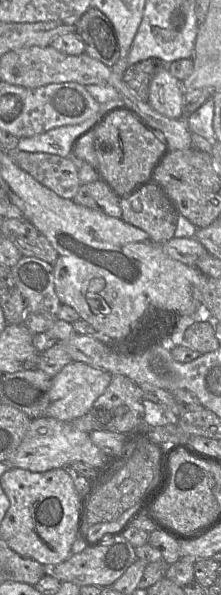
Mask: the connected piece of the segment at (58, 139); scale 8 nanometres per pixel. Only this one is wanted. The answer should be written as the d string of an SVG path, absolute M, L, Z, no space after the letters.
M121 98L100 104L98 113L80 124L61 126L32 137L19 138L17 149L24 152L43 152L69 158L70 153L73 153L73 145L76 140L95 127L97 118L104 111L117 105L124 105Z

